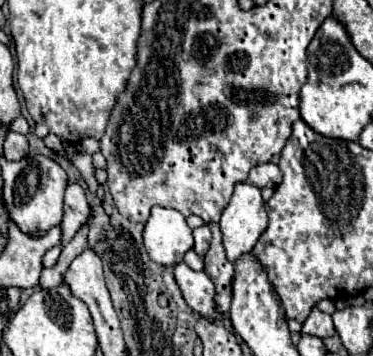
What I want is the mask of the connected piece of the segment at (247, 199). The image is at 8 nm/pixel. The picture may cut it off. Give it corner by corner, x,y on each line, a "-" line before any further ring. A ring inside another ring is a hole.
239,183
221,215
219,227
223,247
231,263
241,259
245,253
251,253
267,229
267,213
261,191
249,183

